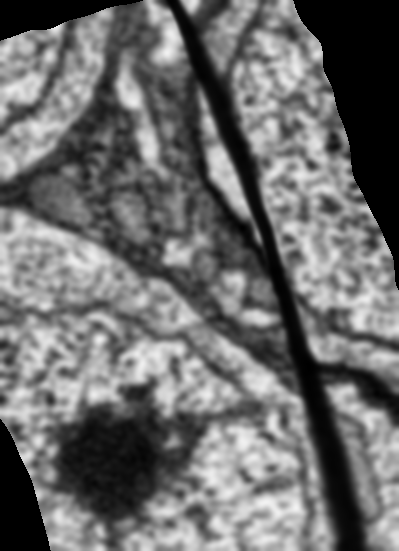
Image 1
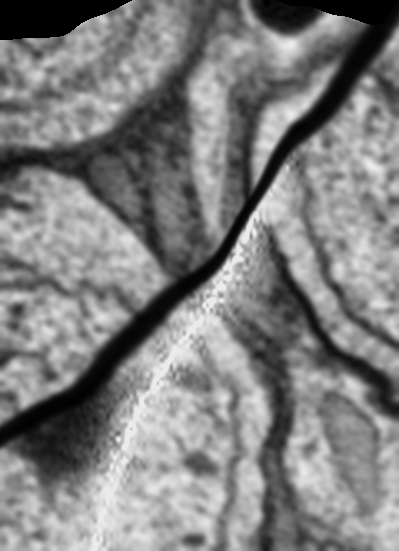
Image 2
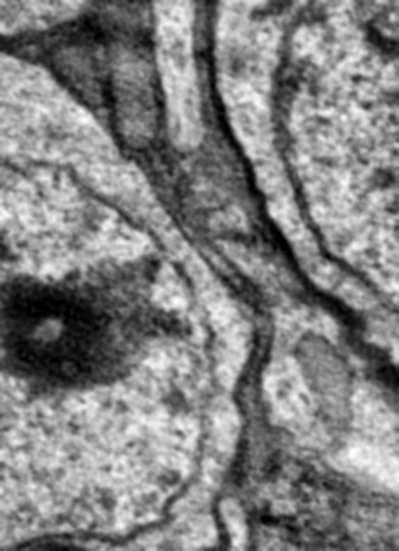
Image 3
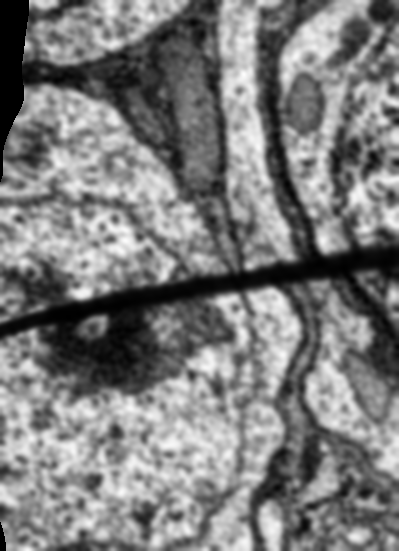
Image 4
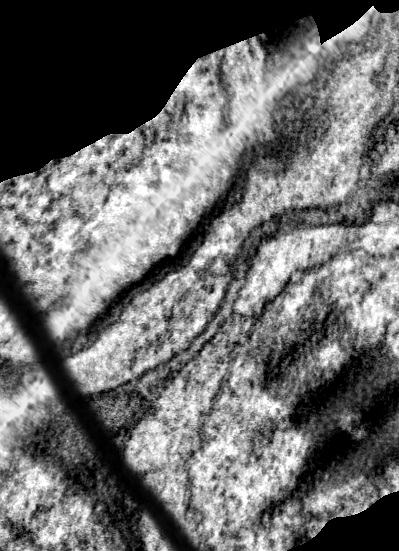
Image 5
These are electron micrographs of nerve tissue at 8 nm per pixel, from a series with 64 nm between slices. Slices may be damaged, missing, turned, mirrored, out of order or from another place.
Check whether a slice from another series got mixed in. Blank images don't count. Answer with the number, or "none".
none

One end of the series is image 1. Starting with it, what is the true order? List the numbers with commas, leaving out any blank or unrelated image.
1, 2, 3, 4, 5

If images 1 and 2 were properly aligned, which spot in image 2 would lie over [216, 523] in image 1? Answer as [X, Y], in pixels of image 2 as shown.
[144, 483]

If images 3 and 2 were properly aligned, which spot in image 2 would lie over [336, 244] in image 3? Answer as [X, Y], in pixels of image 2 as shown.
[356, 302]

